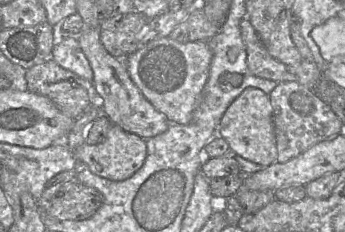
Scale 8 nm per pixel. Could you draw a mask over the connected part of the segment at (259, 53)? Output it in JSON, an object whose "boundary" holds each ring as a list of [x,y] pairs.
{"boundary":[[[247,18],[241,20],[240,32],[243,43],[245,44],[247,66],[253,75],[277,83],[295,80],[293,72],[289,71],[285,64],[273,58],[268,53]]]}

